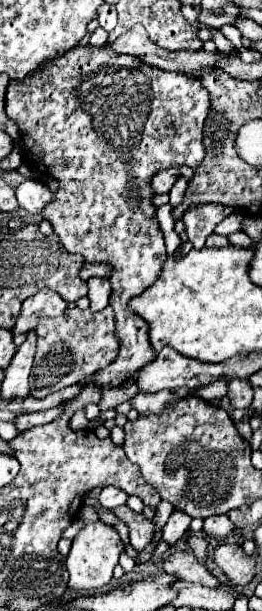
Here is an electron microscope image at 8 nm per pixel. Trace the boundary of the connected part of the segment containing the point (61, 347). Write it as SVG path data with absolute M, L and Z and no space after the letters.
M111 306L101 312L67 308L57 318L41 318L41 322L37 322L35 334L37 352L29 380L31 396L35 398L45 398L47 394L59 392L71 384L81 382L85 376L91 376L97 370L109 366L119 350Z

